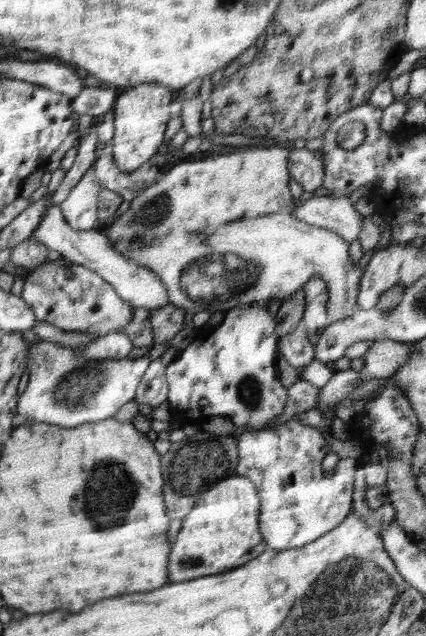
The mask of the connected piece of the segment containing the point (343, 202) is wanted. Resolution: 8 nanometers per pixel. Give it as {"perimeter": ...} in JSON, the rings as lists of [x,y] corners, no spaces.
{"perimeter":[[[313,196],[290,213],[309,227],[326,228],[352,243],[362,230],[362,215],[352,206],[349,197]]]}

